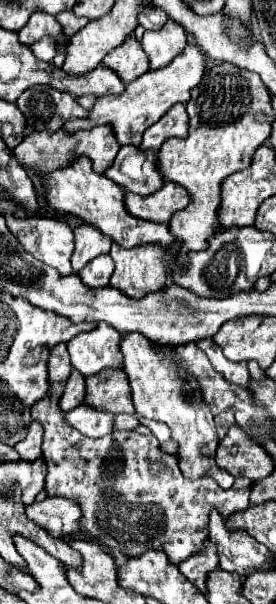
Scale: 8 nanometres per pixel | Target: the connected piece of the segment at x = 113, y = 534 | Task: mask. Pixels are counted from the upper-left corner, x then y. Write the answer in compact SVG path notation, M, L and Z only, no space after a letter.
M58 343L50 351L48 373L50 373L50 395L44 397L40 403L32 405L32 419L44 425L44 443L42 443L42 457L48 465L46 475L46 493L48 495L62 495L70 501L78 501L82 505L82 521L80 529L96 543L120 551L128 557L138 557L150 549L164 551L168 561L178 565L186 561L190 555L202 549L202 541L208 537L208 515L212 509L218 509L222 517L228 517L234 511L244 511L250 505L250 489L252 481L246 477L236 477L232 491L224 491L218 487L216 481L210 477L202 477L198 481L186 481L182 471L178 469L178 455L164 453L158 445L158 439L150 435L140 435L138 431L112 431L102 439L90 439L72 425L66 425L66 413L60 409L58 401L62 397L64 385L72 373L70 357L66 343Z

